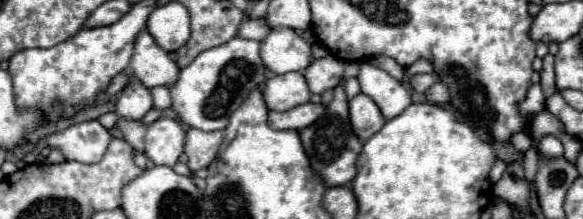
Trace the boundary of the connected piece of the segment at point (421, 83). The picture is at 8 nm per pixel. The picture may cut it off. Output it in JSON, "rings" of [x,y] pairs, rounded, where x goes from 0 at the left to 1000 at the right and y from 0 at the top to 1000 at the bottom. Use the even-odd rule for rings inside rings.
{"rings":[[[715,338],[715,347],[708,347],[708,365],[705,365],[705,393],[708,393],[708,411],[712,420],[732,420],[732,402],[739,393],[739,384],[746,384],[746,347],[743,338]]]}

